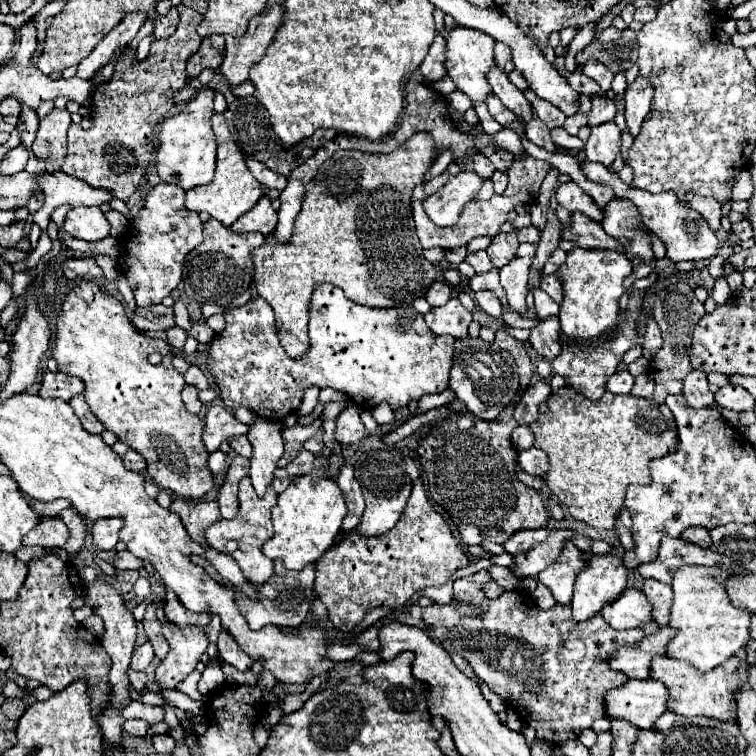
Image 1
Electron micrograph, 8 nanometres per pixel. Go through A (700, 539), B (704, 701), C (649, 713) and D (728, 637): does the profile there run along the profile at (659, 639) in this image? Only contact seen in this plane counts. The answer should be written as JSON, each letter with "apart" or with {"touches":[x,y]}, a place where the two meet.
{"A":"apart","B":{"touches":[651,662]},"C":{"touches":[638,679]},"D":{"touches":[670,637]}}

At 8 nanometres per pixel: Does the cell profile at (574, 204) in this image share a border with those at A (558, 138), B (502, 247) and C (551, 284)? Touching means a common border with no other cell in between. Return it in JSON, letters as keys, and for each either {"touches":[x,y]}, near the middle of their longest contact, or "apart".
{"A":"apart","B":"apart","C":"apart"}

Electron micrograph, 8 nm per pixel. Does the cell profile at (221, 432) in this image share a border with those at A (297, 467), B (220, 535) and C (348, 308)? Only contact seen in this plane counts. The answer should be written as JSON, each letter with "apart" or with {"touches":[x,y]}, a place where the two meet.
{"A":"apart","B":"apart","C":{"touches":[226,407]}}

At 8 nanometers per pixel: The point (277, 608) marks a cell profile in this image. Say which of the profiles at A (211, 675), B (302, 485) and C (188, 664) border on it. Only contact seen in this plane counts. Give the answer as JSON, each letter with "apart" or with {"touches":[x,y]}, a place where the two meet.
{"A":"apart","B":{"touches":[297,570]},"C":"apart"}

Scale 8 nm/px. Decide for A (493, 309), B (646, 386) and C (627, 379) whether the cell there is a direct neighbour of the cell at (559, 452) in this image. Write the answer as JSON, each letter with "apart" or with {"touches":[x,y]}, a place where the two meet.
{"A":"apart","B":{"touches":[640,396]},"C":{"touches":[617,394]}}

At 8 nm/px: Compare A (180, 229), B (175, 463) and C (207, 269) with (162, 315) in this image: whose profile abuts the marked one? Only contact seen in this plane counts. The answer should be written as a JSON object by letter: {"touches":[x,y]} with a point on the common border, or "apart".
{"A":{"touches":[149,305]},"B":{"touches":[133,325]},"C":"apart"}

